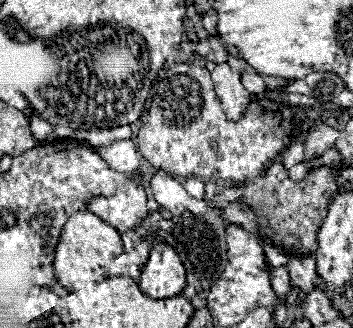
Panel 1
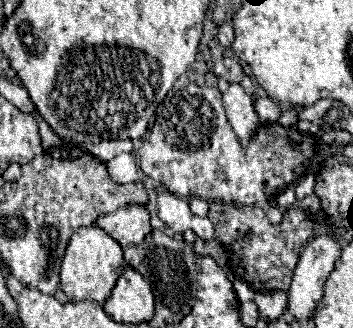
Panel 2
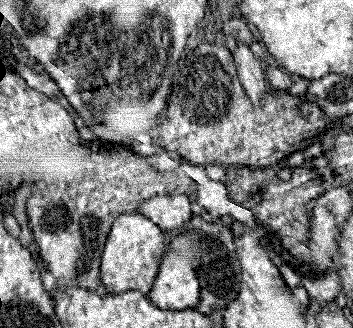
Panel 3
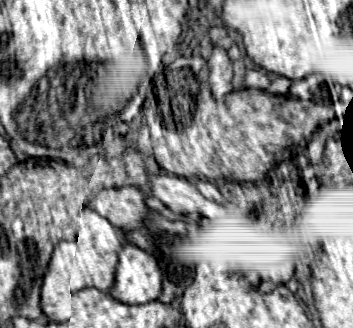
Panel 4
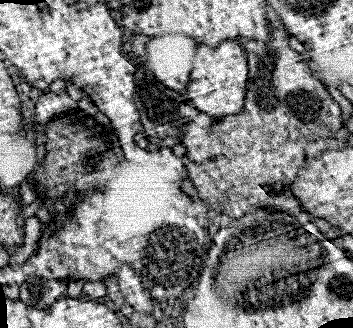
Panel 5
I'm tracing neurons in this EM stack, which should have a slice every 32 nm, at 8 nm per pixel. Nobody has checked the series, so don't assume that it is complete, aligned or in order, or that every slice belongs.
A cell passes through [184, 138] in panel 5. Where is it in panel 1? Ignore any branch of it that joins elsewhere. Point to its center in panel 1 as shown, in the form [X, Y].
[127, 207]

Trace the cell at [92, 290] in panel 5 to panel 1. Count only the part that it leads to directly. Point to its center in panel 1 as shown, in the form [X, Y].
[253, 82]

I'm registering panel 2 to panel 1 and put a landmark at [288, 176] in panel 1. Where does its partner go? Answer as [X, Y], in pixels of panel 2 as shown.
[264, 220]

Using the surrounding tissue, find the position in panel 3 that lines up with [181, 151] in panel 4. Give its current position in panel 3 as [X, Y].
[209, 143]

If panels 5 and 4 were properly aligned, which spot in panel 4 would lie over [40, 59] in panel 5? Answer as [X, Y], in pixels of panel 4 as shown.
[280, 316]

